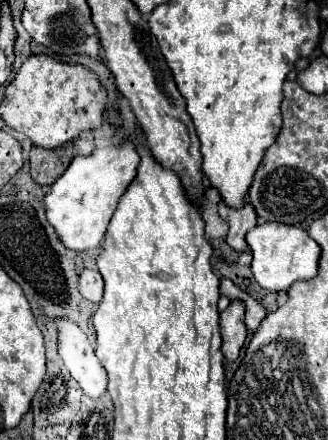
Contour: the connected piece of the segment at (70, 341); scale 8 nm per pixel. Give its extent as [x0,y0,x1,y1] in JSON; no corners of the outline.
[58,320,106,398]

